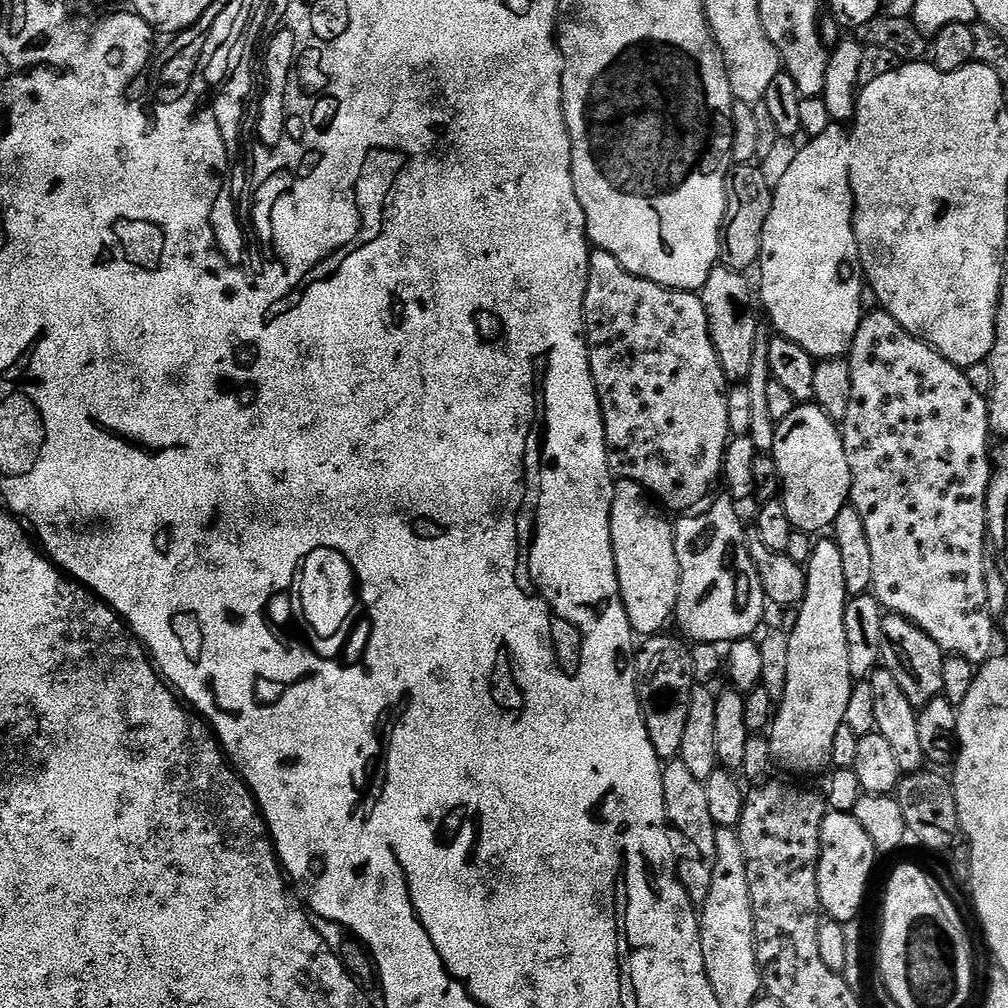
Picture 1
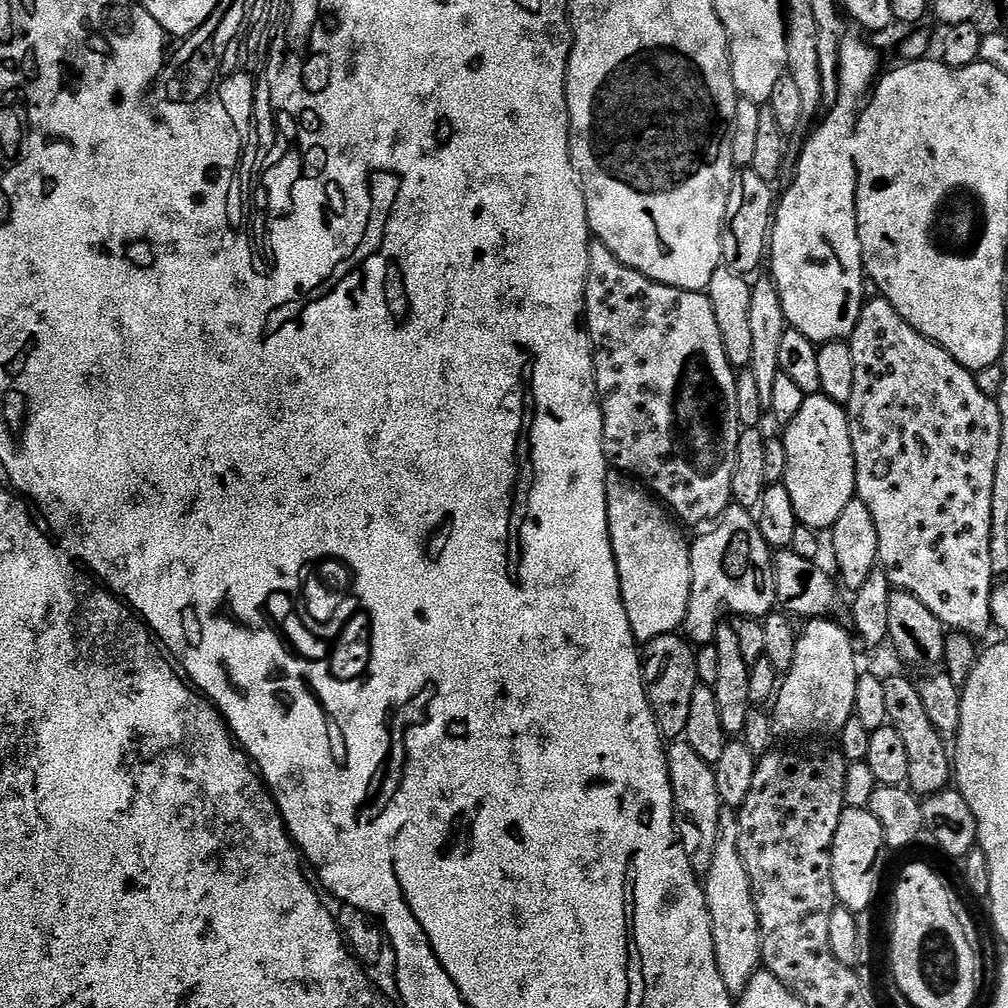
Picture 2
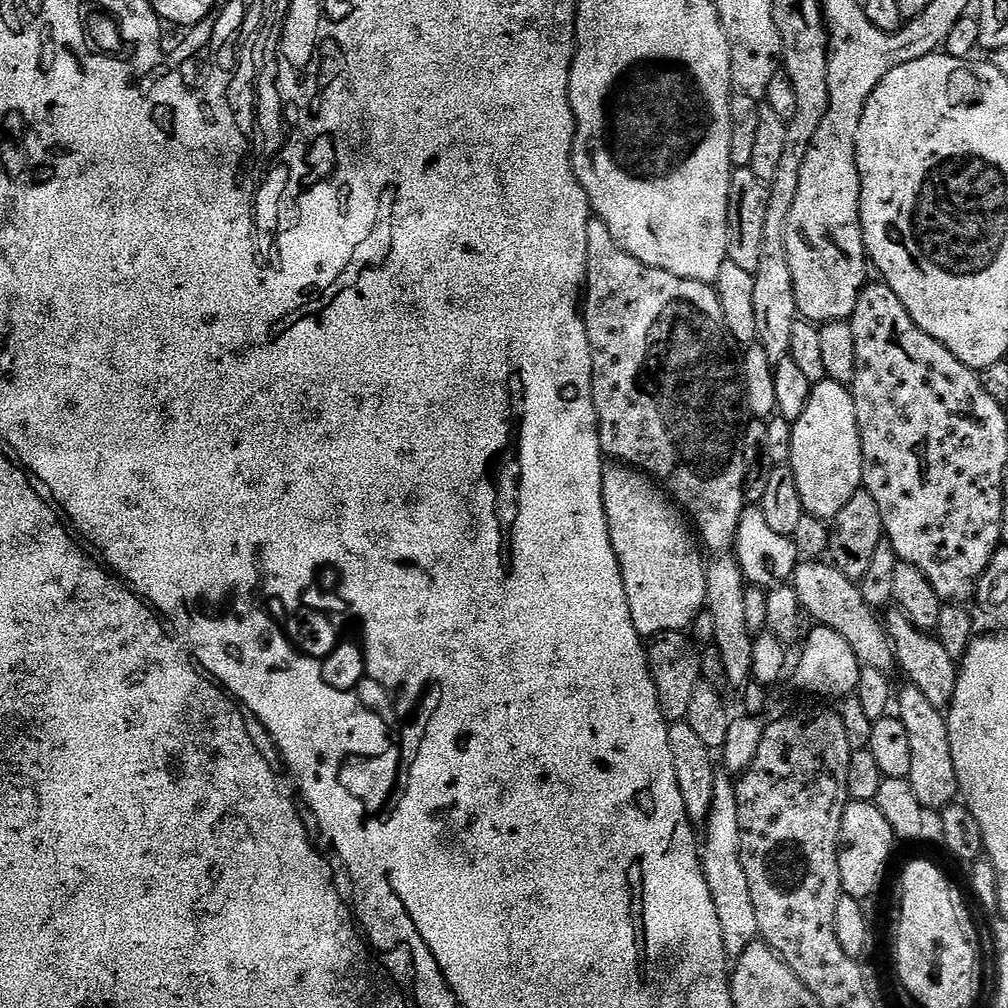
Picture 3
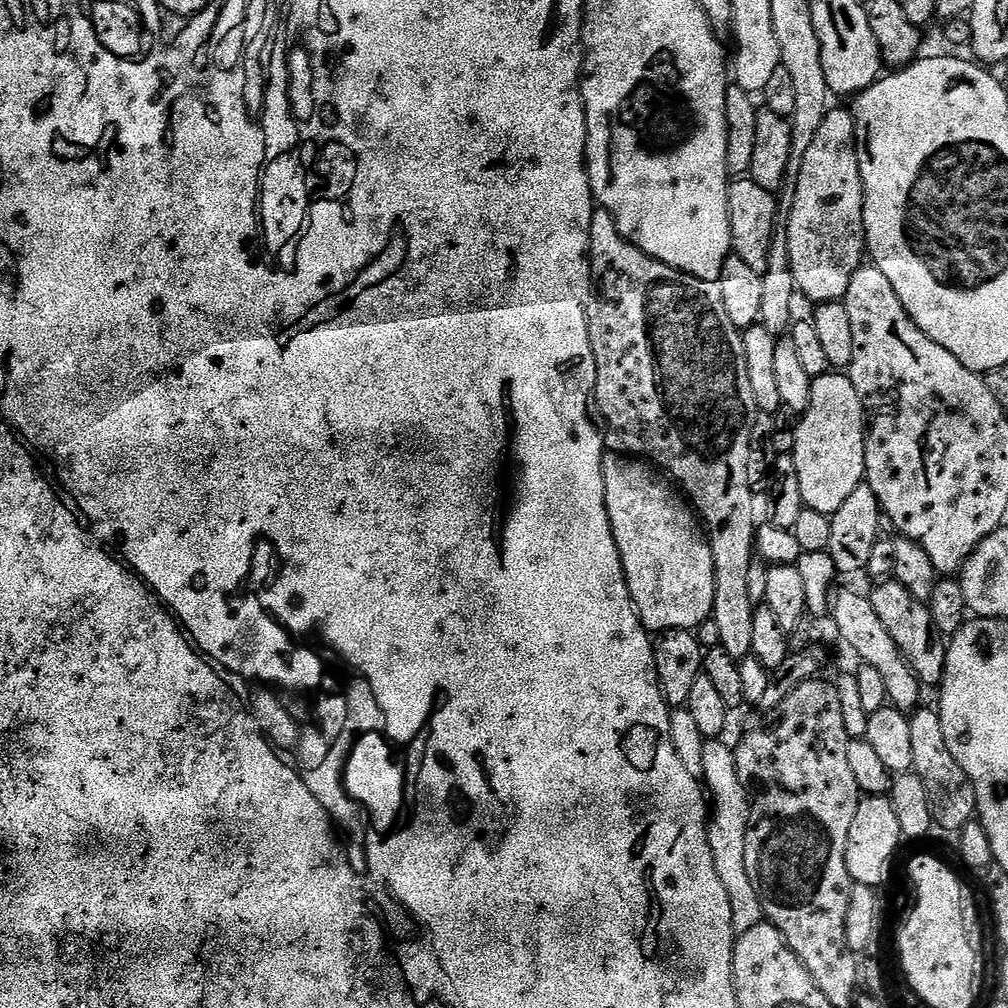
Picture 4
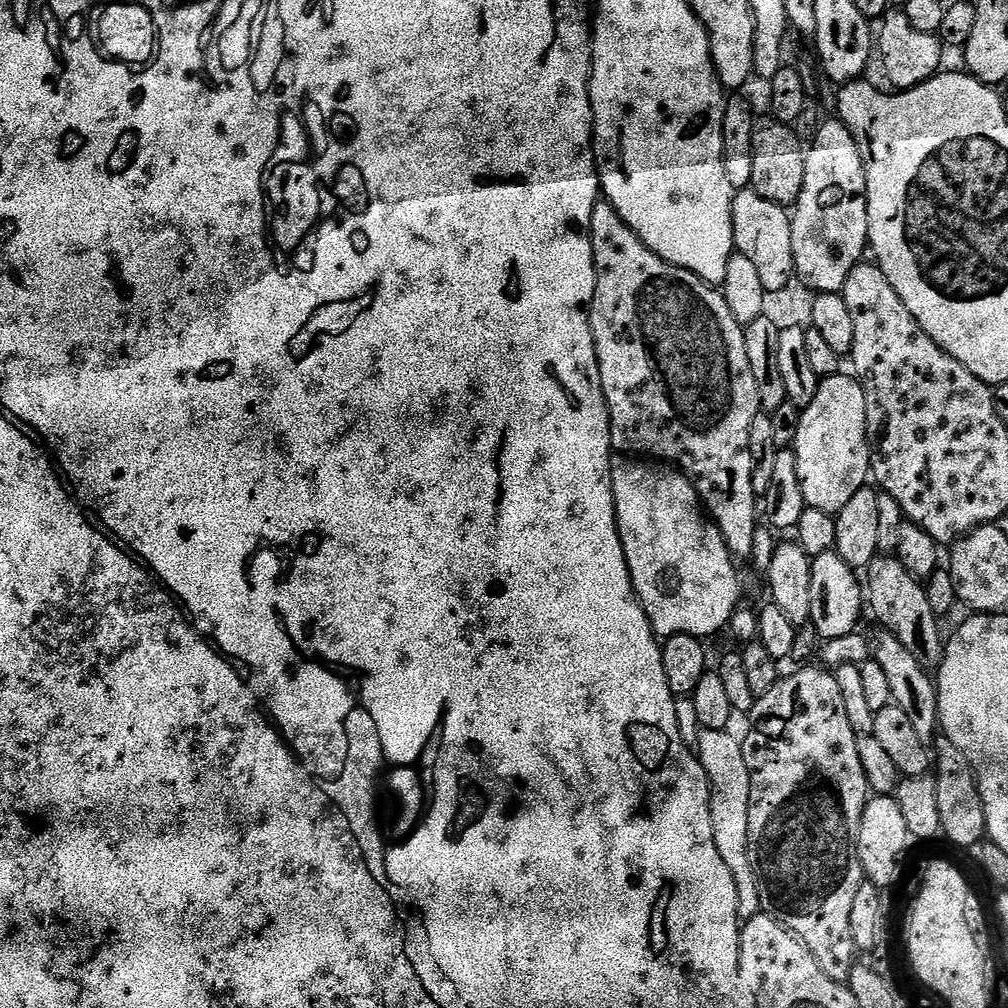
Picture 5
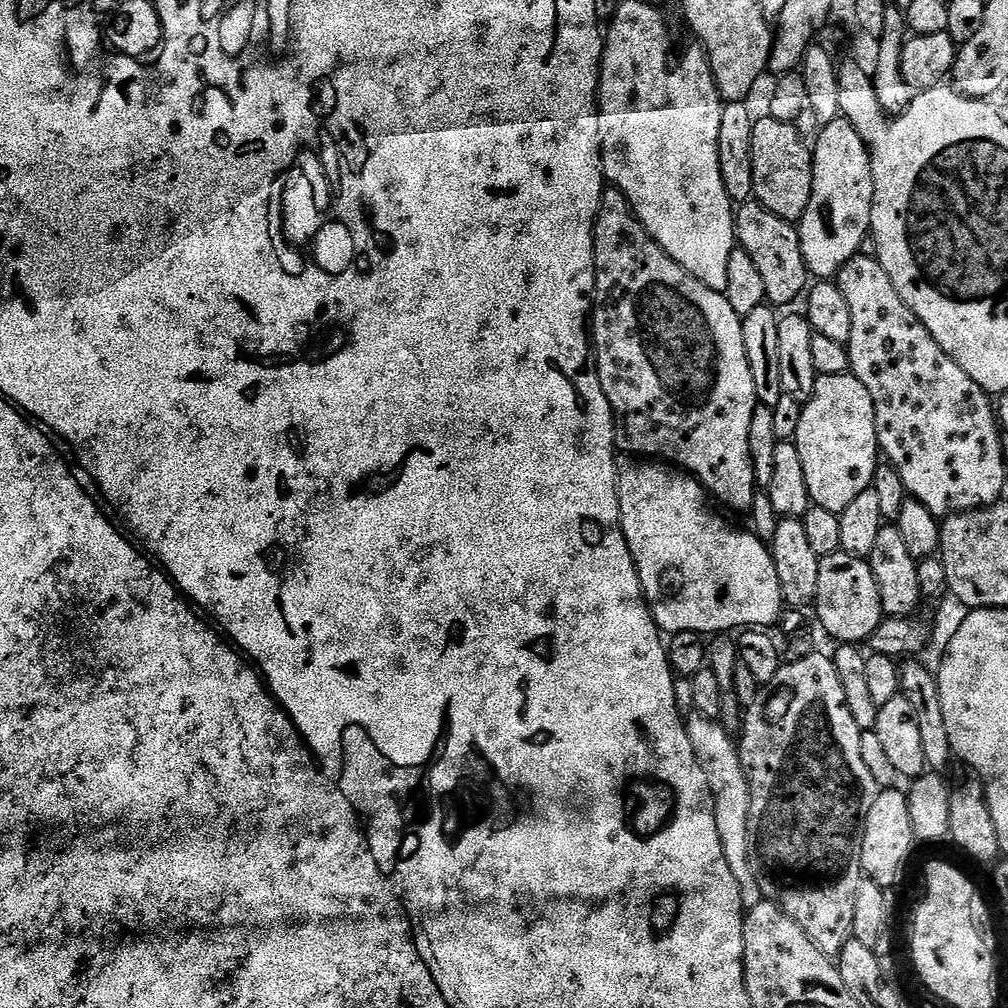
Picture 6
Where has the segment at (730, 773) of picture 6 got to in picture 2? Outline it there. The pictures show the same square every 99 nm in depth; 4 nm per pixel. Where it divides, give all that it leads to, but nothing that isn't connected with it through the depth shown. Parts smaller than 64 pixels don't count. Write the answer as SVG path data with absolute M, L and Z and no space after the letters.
M724 810L720 814L720 833L714 846L710 868L702 880L704 897L714 934L714 958L726 990L733 994L744 991L749 978L761 967L760 927L758 914L754 910L754 898L750 886L750 874L742 866L738 854L738 816L735 811Z

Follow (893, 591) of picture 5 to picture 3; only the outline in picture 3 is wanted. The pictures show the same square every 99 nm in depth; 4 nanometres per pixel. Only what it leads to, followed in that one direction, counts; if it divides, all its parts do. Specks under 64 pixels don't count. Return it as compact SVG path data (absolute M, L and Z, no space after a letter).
M892 610L886 616L886 631L892 642L892 655L898 668L901 668L908 677L907 683L913 684L934 707L946 710L952 705L954 690L956 689L956 673L958 664L950 654L946 652L942 643L935 635L929 634L925 629L914 626L905 612Z

